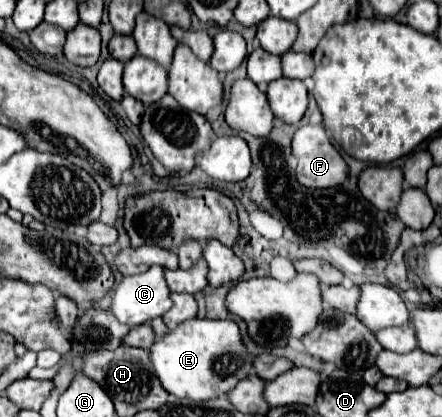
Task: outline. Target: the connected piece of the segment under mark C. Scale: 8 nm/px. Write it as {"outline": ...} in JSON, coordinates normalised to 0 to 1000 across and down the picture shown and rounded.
{"outline":[[[342,638],[328,657],[278,662],[260,681],[251,748],[269,772],[314,782],[369,758],[391,734],[382,705],[369,643]]]}

